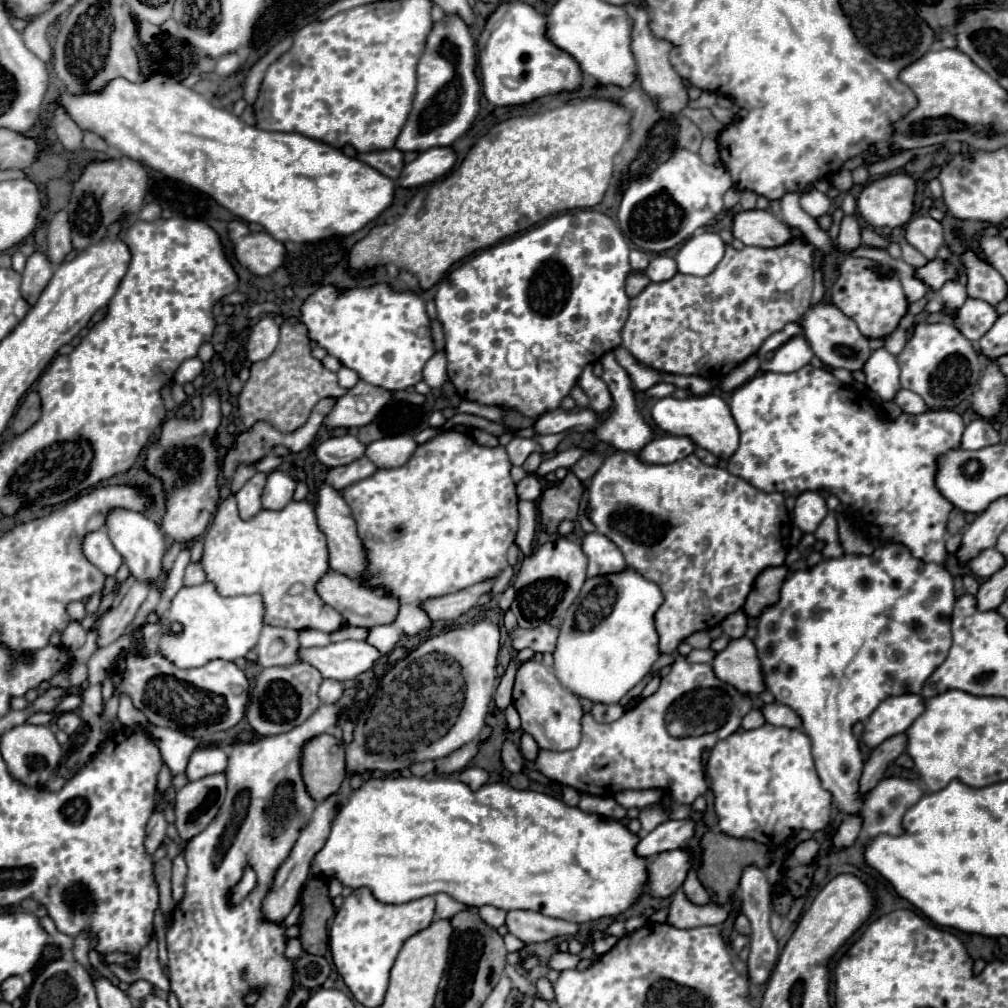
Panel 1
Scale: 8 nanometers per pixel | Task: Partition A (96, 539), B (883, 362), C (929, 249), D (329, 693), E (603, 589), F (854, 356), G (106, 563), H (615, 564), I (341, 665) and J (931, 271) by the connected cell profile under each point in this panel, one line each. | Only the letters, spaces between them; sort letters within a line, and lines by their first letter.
A G
B
C
D
E
F
H
I
J

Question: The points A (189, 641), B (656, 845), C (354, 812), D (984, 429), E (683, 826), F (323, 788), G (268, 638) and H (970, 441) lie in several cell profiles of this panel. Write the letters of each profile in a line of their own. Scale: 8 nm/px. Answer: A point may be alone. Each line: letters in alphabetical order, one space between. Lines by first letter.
A
B E
C
D H
F
G

